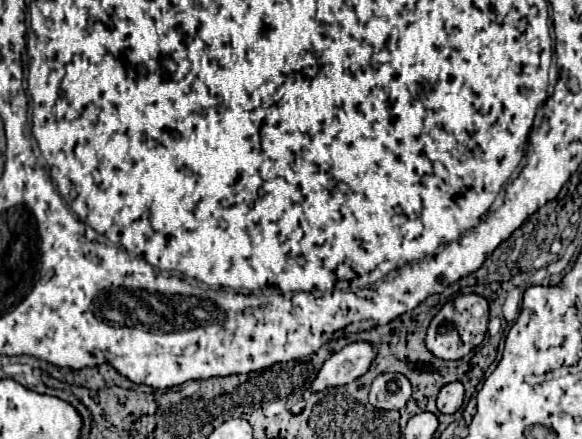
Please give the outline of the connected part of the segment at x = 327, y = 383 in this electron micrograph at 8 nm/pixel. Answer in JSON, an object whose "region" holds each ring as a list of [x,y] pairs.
{"region":[[[355,341],[345,345],[341,351],[333,353],[321,367],[317,379],[313,381],[313,391],[323,391],[327,387],[347,385],[367,373],[375,359],[375,347],[367,341]]]}

